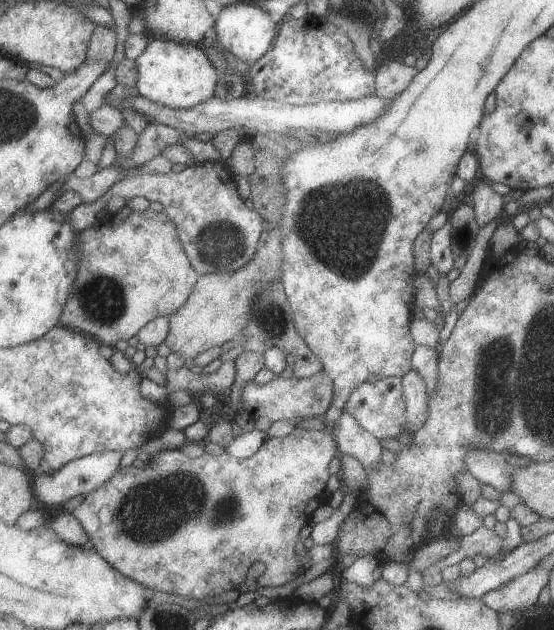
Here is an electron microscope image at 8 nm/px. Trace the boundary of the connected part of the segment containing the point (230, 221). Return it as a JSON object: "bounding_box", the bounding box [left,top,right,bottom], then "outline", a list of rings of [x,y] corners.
{"bounding_box":[70,160,265,273],"outline":[[[224,160],[199,163],[180,172],[138,173],[114,183],[99,199],[91,203],[80,203],[70,212],[73,227],[83,231],[96,225],[108,210],[112,197],[129,200],[135,196],[144,196],[151,202],[158,201],[165,206],[165,211],[178,225],[190,262],[198,273],[234,272],[255,257],[261,234],[265,232],[265,218],[258,209],[254,206],[250,208],[244,202],[234,177],[234,172]]]}

